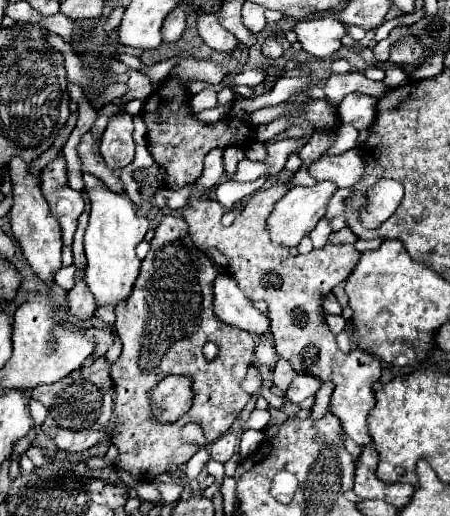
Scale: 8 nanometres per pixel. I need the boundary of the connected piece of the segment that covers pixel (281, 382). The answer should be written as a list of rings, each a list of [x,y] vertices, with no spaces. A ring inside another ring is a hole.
[[[279,359],[277,361],[277,367],[275,367],[275,379],[273,379],[273,383],[279,389],[287,389],[289,387],[289,381],[293,379],[293,375],[295,375],[295,371],[289,365],[289,361],[287,359]]]

